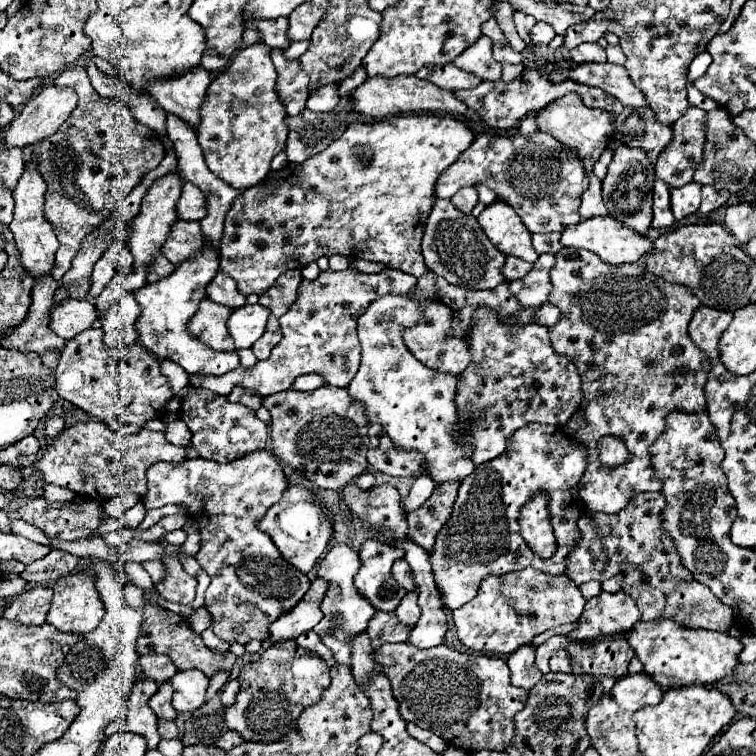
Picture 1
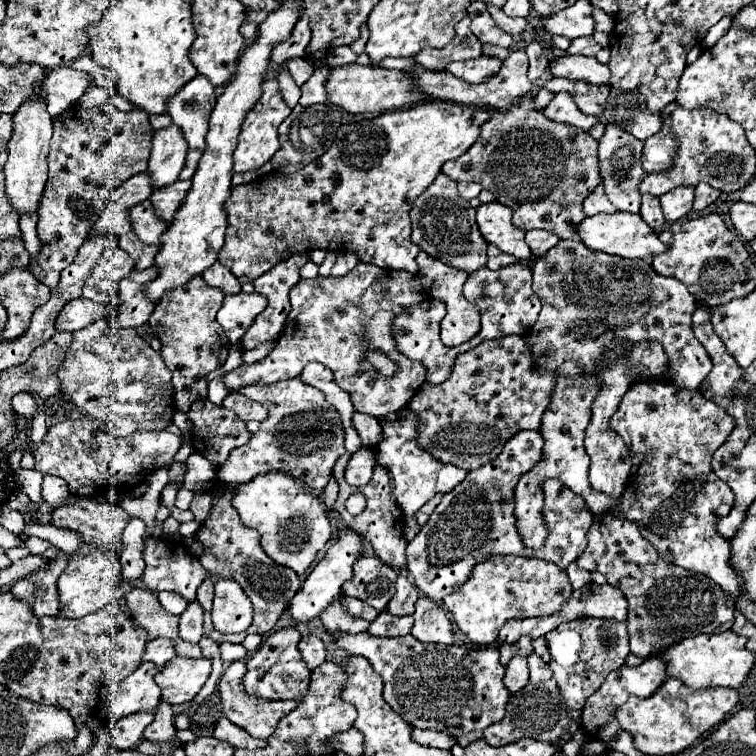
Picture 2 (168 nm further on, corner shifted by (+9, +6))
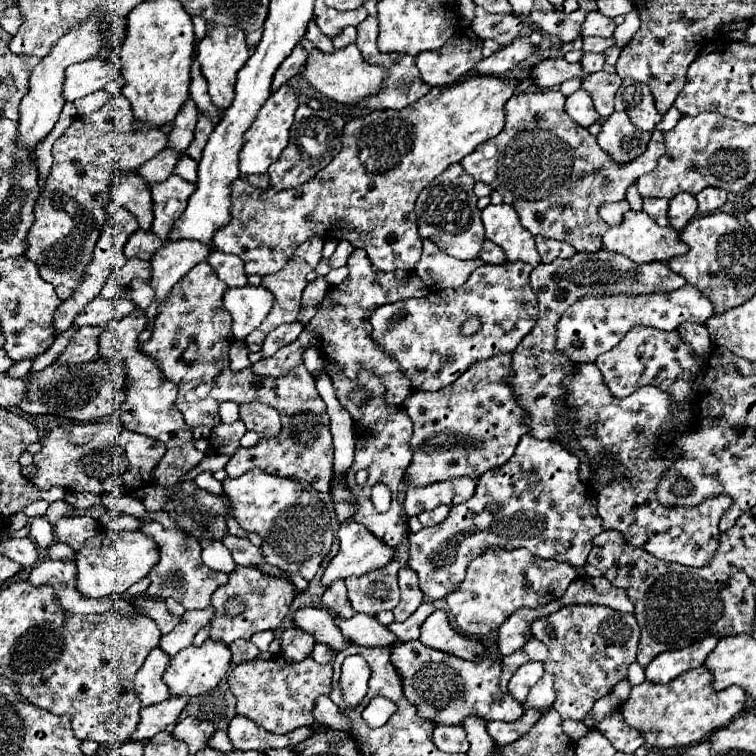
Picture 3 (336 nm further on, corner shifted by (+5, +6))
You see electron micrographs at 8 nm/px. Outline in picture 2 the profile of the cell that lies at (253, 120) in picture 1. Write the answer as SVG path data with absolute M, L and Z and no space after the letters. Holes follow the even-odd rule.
M267 79L263 83L263 95L257 101L257 105L247 113L245 121L243 121L243 129L241 129L241 137L239 137L239 145L235 149L235 165L233 171L235 173L245 173L245 171L255 171L259 167L263 167L281 147L279 137L277 137L277 129L283 123L283 119L291 113L289 105L283 101L281 89L277 79Z

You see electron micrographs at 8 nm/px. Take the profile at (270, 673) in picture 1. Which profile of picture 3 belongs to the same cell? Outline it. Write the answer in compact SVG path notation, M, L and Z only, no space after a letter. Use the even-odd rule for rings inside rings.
M299 627L285 629L283 635L281 635L279 657L283 661L303 661L305 657L311 655L313 645L315 645L313 635L305 633L303 629L299 629Z

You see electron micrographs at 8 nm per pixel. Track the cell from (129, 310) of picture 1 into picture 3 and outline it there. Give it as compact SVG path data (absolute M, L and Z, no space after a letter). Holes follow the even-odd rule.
M175 241L165 243L153 257L151 257L151 279L149 285L155 291L153 303L145 309L145 317L153 319L157 315L159 305L165 301L173 285L199 261L205 261L213 249L201 245L199 241Z

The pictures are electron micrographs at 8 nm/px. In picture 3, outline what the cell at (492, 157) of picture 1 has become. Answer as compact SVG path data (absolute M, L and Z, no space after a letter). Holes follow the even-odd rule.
M557 89L513 95L505 105L507 115L501 133L479 145L469 157L461 161L461 165L465 173L469 173L475 181L483 181L491 185L491 189L495 189L499 195L503 195L503 203L509 203L517 211L521 225L533 235L565 241L577 251L599 251L601 237L609 229L609 225L597 213L599 205L607 201L623 201L625 189L641 175L655 169L659 157L665 153L665 141L661 131L653 131L647 151L635 161L617 167L617 163L597 145L597 139L585 127L577 125L573 119L567 117L565 99L567 97L561 95Z

